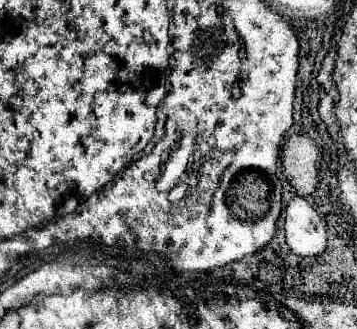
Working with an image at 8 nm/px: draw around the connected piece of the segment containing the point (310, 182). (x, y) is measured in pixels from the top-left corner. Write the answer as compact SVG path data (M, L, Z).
M294 134L282 146L284 178L294 186L298 196L308 196L318 186L320 146L306 134Z

